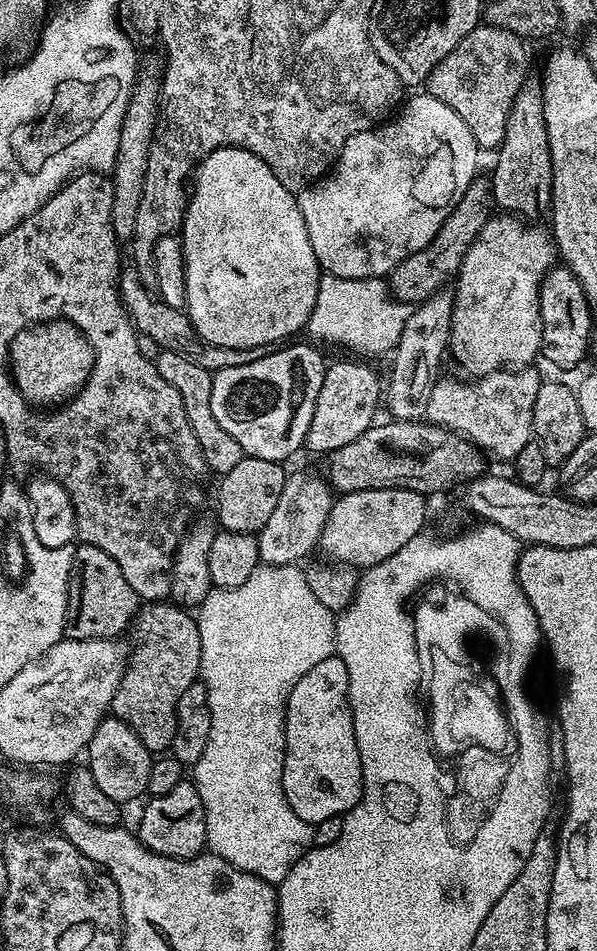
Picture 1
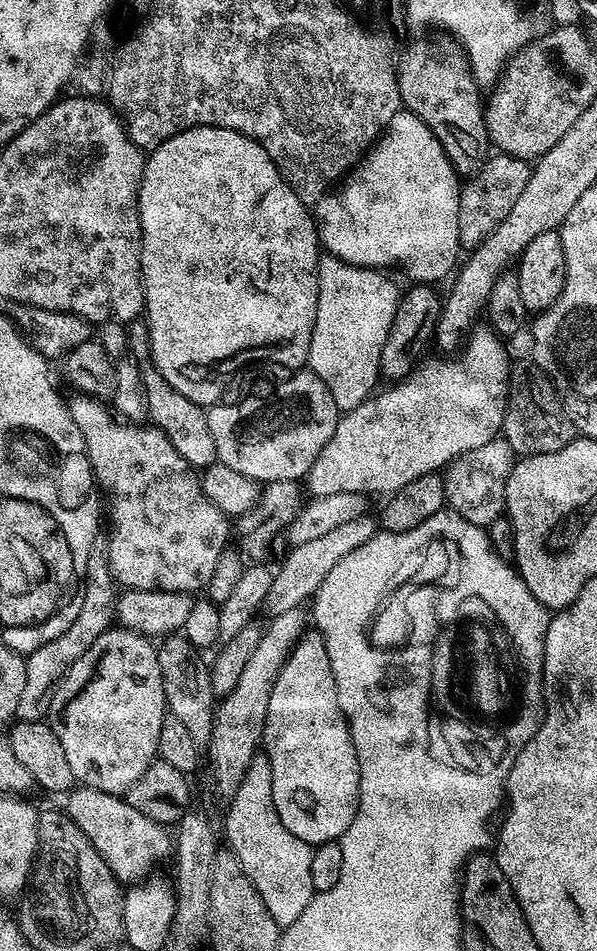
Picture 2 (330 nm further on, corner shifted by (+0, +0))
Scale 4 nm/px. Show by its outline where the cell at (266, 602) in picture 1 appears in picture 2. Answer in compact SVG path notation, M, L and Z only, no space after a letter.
M258 754L240 786L233 793L232 804L226 816L226 836L235 853L235 859L250 877L262 902L281 929L298 922L298 914L306 910L313 898L310 865L313 847L295 838L278 818L273 802L273 774L267 756Z

